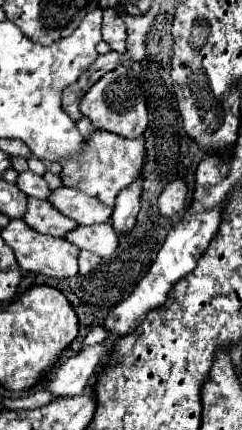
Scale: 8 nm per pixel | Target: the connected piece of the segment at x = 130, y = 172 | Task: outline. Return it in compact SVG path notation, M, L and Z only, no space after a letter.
M107 130L95 132L91 138L87 138L87 154L79 158L79 162L61 162L61 180L65 186L77 188L89 196L99 198L101 202L107 202L107 206L115 206L117 194L133 184L147 162L147 148L145 138L123 138L119 134L111 134Z

